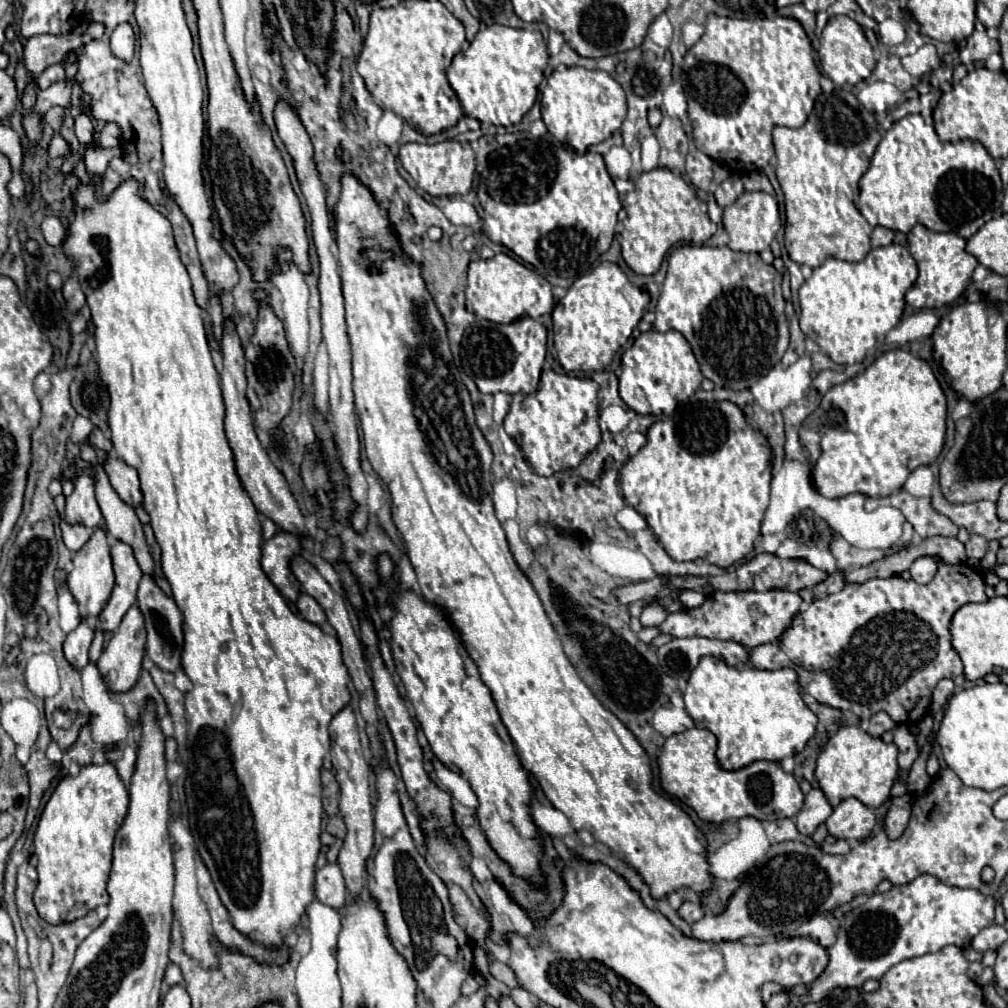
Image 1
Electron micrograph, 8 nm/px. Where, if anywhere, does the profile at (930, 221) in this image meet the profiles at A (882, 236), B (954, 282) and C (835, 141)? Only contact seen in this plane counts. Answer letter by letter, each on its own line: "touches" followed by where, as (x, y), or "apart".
A: touches (885, 227)
B: touches (936, 231)
C: touches (858, 183)

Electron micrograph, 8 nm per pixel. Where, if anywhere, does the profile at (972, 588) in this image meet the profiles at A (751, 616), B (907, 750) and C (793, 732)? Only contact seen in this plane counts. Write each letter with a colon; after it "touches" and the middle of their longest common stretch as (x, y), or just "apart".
A: touches (790, 625)
B: touches (903, 723)
C: touches (798, 681)

